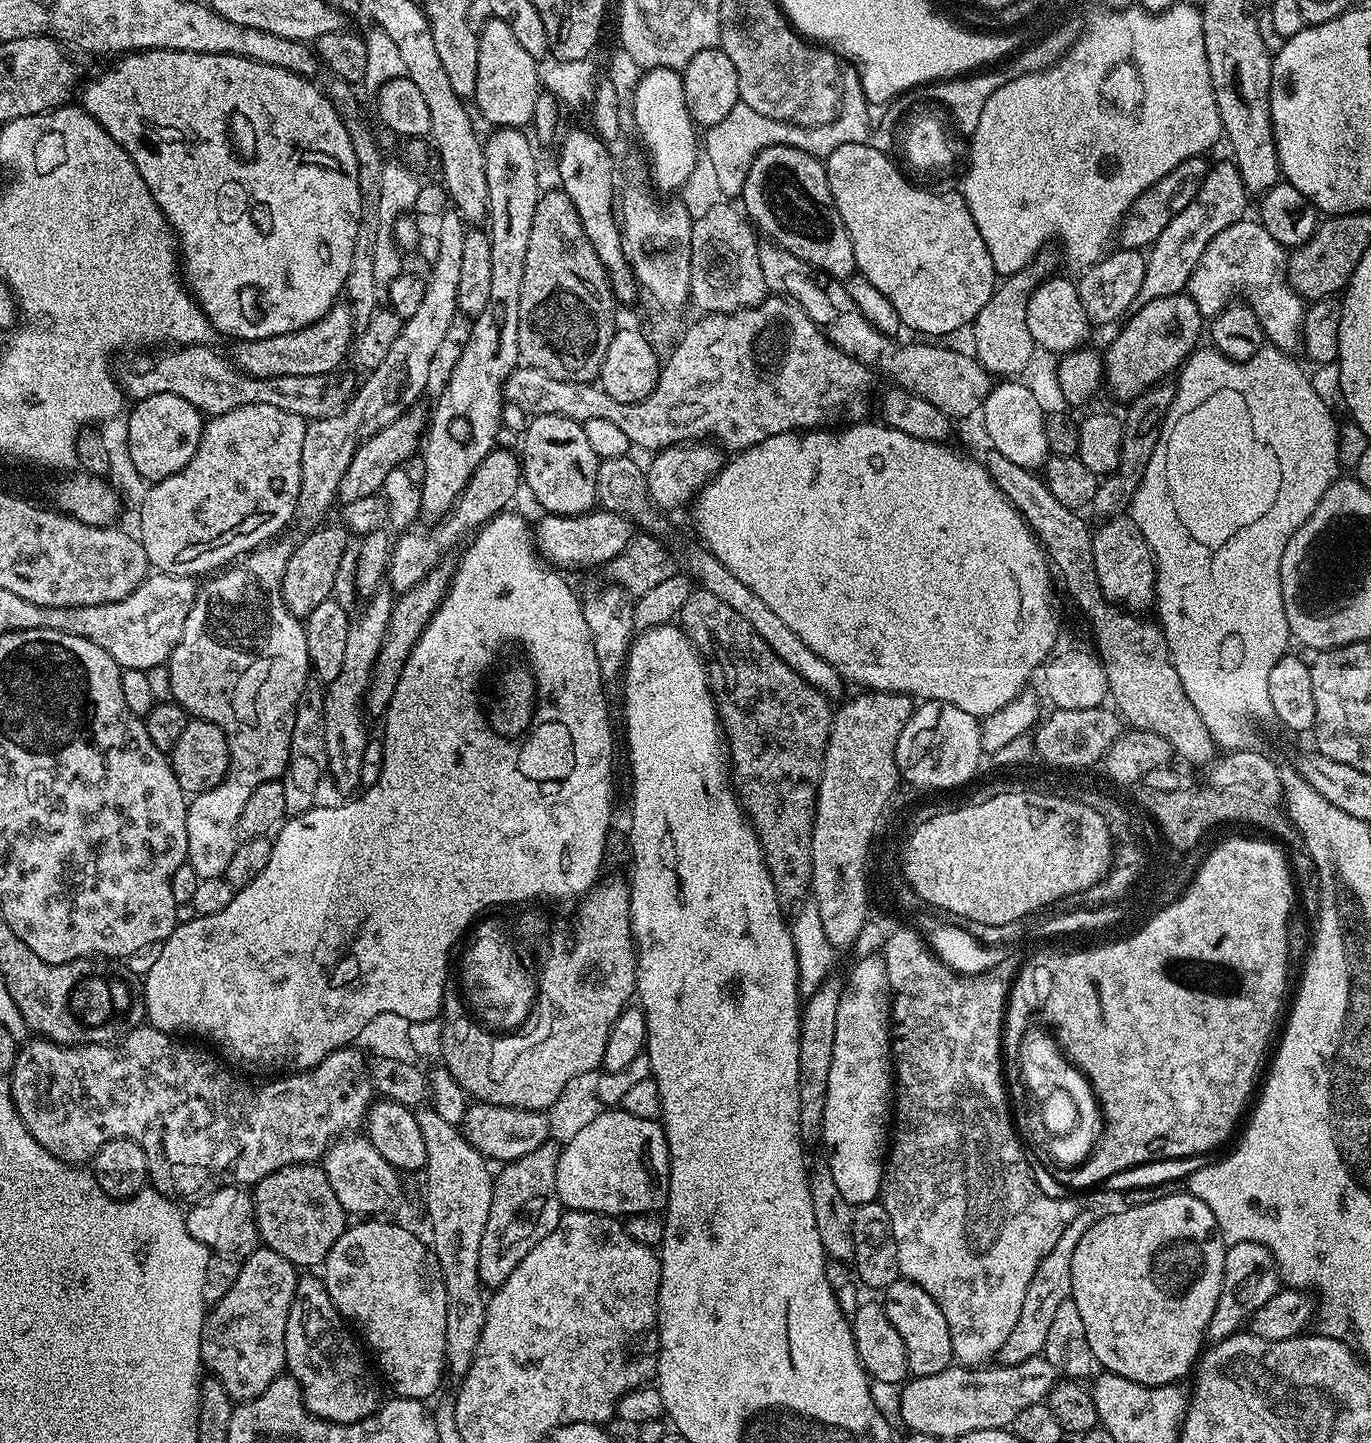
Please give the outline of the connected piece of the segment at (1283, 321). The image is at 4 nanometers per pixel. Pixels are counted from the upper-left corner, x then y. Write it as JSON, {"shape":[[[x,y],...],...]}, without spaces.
{"shape":[[[1243,218],[1227,226],[1205,248],[1201,260],[1188,280],[1187,295],[1191,296],[1198,310],[1205,318],[1216,316],[1239,297],[1244,304],[1252,309],[1262,326],[1267,343],[1273,348],[1279,348],[1285,354],[1292,354],[1295,348],[1301,347],[1301,328],[1304,324],[1306,311],[1305,301],[1297,294],[1288,282],[1286,267],[1286,249],[1265,230],[1264,225],[1255,219]]]}

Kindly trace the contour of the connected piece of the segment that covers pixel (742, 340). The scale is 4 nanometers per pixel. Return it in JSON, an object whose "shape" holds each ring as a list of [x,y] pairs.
{"shape":[[[769,295],[756,307],[743,308],[740,312],[714,312],[699,318],[701,320],[683,329],[682,335],[667,353],[668,361],[667,358],[663,361],[656,388],[642,402],[614,402],[610,394],[600,389],[599,383],[562,382],[558,378],[550,378],[550,374],[542,370],[527,366],[518,366],[506,378],[503,399],[518,406],[518,410],[522,410],[528,418],[546,414],[581,422],[603,418],[606,422],[614,422],[614,426],[625,432],[629,445],[636,447],[637,444],[640,448],[651,450],[711,438],[729,453],[735,454],[783,432],[824,430],[829,426],[865,419],[863,394],[868,388],[868,365],[858,363],[854,357],[835,348],[818,325],[783,295]]]}

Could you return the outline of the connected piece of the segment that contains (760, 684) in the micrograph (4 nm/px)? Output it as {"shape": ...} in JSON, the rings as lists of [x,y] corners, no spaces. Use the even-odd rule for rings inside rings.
{"shape":[[[695,590],[682,606],[678,624],[696,645],[696,651],[707,667],[708,686],[712,689],[726,752],[730,757],[730,780],[741,808],[756,830],[776,892],[781,901],[803,901],[812,886],[812,827],[828,735],[832,729],[833,705],[828,697],[810,686],[810,682],[803,680],[789,664],[782,662],[782,658],[778,658],[778,654],[774,654],[774,650],[758,638],[758,630],[754,630],[742,614],[726,606],[722,598]]]}

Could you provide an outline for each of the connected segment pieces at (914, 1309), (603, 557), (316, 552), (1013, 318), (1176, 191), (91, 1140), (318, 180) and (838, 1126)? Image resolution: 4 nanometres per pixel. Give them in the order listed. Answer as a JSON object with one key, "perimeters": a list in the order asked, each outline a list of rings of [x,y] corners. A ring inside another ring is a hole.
{"perimeters":[[[[903,1278],[883,1289],[882,1303],[886,1318],[890,1318],[890,1326],[898,1330],[902,1342],[906,1342],[906,1358],[908,1371],[913,1377],[938,1374],[942,1370],[953,1367],[952,1343],[950,1342],[950,1326],[946,1326],[946,1314],[938,1310],[938,1302],[922,1290],[913,1280]]],[[[589,510],[578,516],[544,514],[541,517],[536,524],[536,544],[545,556],[543,559],[560,570],[607,565],[608,561],[625,552],[634,535],[633,521],[603,510]]],[[[339,523],[330,524],[315,528],[309,536],[303,537],[294,554],[290,554],[290,562],[286,562],[286,570],[282,574],[282,598],[297,618],[307,618],[310,610],[333,599],[334,578],[338,578],[338,566],[342,562],[342,554],[346,554],[350,533]]],[[[1029,267],[1005,277],[992,292],[990,301],[978,312],[970,328],[973,353],[989,375],[1018,376],[1036,347],[1026,323],[1026,306],[1038,278]]],[[[1203,155],[1185,156],[1184,161],[1174,166],[1174,170],[1163,173],[1154,186],[1147,188],[1144,193],[1126,209],[1122,217],[1122,229],[1124,233],[1120,236],[1120,244],[1125,248],[1135,248],[1137,250],[1148,250],[1152,244],[1166,229],[1170,221],[1186,206],[1190,205],[1198,194],[1199,187],[1203,180],[1207,178],[1210,169],[1209,161],[1204,161]]],[[[143,1026],[144,1028],[136,1028],[133,1032],[125,1031],[123,1033],[122,1039],[116,1043],[106,1043],[106,1044],[78,1044],[75,1046],[69,1046],[67,1044],[56,1044],[53,1040],[46,1040],[43,1038],[32,1038],[32,1041],[29,1044],[26,1042],[20,1044],[20,1053],[18,1054],[18,1058],[14,1062],[14,1070],[12,1071],[12,1075],[10,1077],[10,1083],[12,1085],[12,1101],[14,1102],[14,1106],[18,1110],[18,1114],[22,1118],[22,1122],[26,1126],[26,1130],[30,1130],[30,1134],[36,1139],[39,1144],[41,1144],[44,1149],[47,1150],[50,1154],[54,1154],[54,1158],[58,1158],[62,1162],[66,1162],[67,1164],[71,1164],[73,1166],[84,1166],[87,1165],[93,1158],[98,1154],[98,1150],[102,1150],[102,1146],[106,1146],[106,1142],[110,1142],[111,1140],[132,1140],[138,1146],[142,1146],[145,1150],[151,1150],[148,1152],[148,1174],[151,1180],[151,1183],[154,1185],[157,1192],[161,1192],[162,1195],[172,1198],[181,1198],[180,1196],[196,1196],[192,1198],[200,1198],[205,1195],[205,1193],[215,1192],[218,1188],[226,1188],[229,1186],[254,1186],[258,1183],[259,1180],[262,1178],[266,1178],[270,1174],[274,1174],[280,1168],[285,1168],[286,1166],[290,1166],[291,1164],[310,1164],[316,1161],[319,1161],[321,1157],[323,1157],[324,1153],[328,1151],[329,1148],[332,1147],[334,1141],[337,1138],[343,1137],[345,1134],[351,1133],[353,1130],[359,1129],[356,1128],[365,1123],[368,1110],[370,1105],[373,1103],[374,1100],[374,1089],[372,1087],[372,1078],[370,1075],[370,1064],[369,1061],[364,1061],[364,1056],[362,1053],[356,1049],[356,1046],[349,1046],[346,1048],[340,1048],[337,1052],[332,1052],[330,1055],[324,1059],[322,1062],[318,1062],[318,1066],[314,1066],[313,1068],[305,1068],[298,1072],[293,1072],[291,1074],[284,1074],[281,1075],[279,1078],[272,1078],[269,1084],[260,1084],[255,1088],[252,1084],[247,1084],[244,1080],[239,1080],[238,1077],[235,1076],[232,1071],[229,1070],[215,1055],[207,1056],[204,1052],[199,1052],[196,1048],[191,1048],[188,1044],[179,1044],[179,1039],[173,1038],[169,1033],[166,1032],[159,1032],[158,1029],[151,1027],[151,1026]],[[160,1140],[173,1140],[176,1145],[173,1146],[172,1152],[167,1152],[164,1148],[156,1148],[160,1144]]],[[[149,48],[121,55],[117,60],[120,61],[113,68],[106,69],[101,76],[94,77],[85,86],[82,107],[102,125],[110,138],[114,138],[114,142],[118,142],[118,146],[122,146],[122,150],[126,150],[126,154],[130,154],[138,174],[142,174],[142,182],[146,182],[154,202],[158,202],[178,241],[182,253],[183,279],[213,329],[224,336],[233,336],[236,342],[261,340],[274,334],[297,332],[325,316],[345,291],[355,239],[358,237],[362,198],[356,180],[358,162],[354,146],[351,145],[342,118],[335,112],[335,106],[324,92],[316,84],[315,88],[307,76],[299,76],[285,68],[266,66],[241,56]]],[[[866,954],[852,968],[848,981],[843,981],[838,1002],[838,1023],[834,1030],[834,1058],[830,1061],[830,1082],[826,1085],[826,1118],[824,1119],[824,1135],[822,1148],[825,1148],[826,1159],[830,1174],[834,1174],[834,1183],[846,1202],[854,1206],[873,1203],[879,1197],[880,1184],[884,1181],[884,1165],[886,1163],[886,1149],[890,1144],[890,1109],[894,1104],[894,1057],[892,1054],[892,987],[890,978],[886,974],[886,962],[883,955]]]]}

